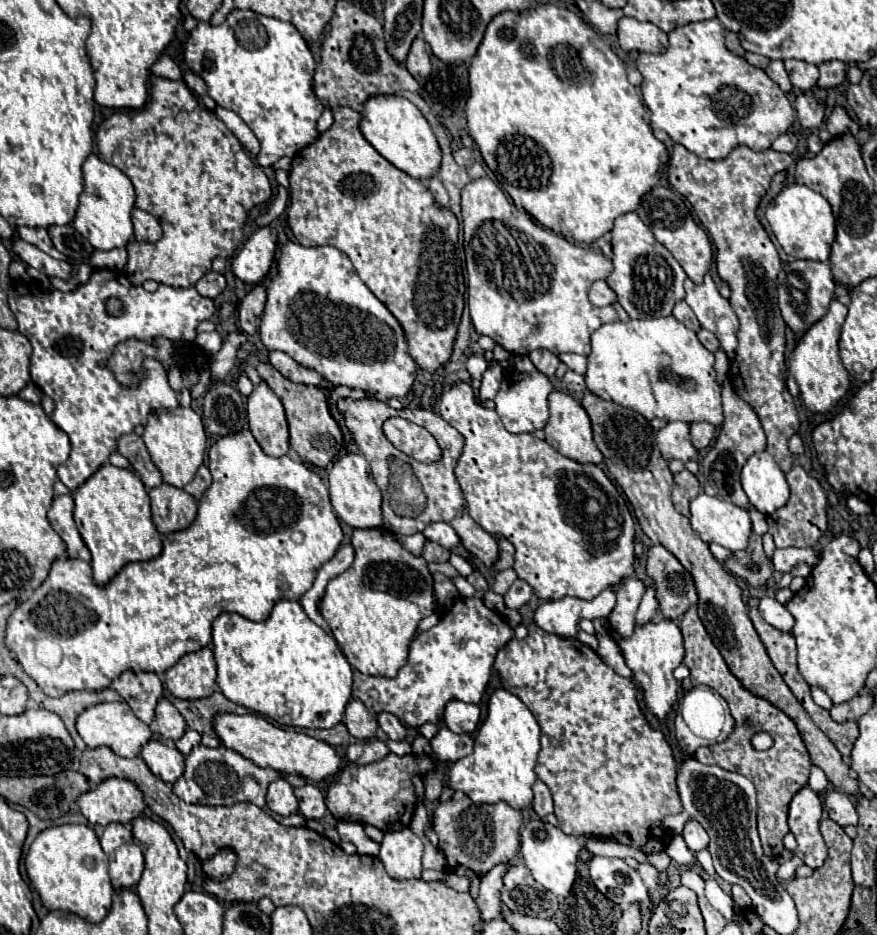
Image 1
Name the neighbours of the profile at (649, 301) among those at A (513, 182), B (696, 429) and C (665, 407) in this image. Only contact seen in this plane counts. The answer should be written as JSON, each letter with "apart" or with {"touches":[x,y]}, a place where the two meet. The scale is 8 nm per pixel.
{"A":{"touches":[617,217]},"B":"apart","C":{"touches":[651,317]}}

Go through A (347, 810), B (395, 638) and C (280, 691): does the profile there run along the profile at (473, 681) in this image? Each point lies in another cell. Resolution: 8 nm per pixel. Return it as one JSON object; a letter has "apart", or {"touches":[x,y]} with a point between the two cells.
{"A":"apart","B":{"touches":[397,671]},"C":{"touches":[352,684]}}

